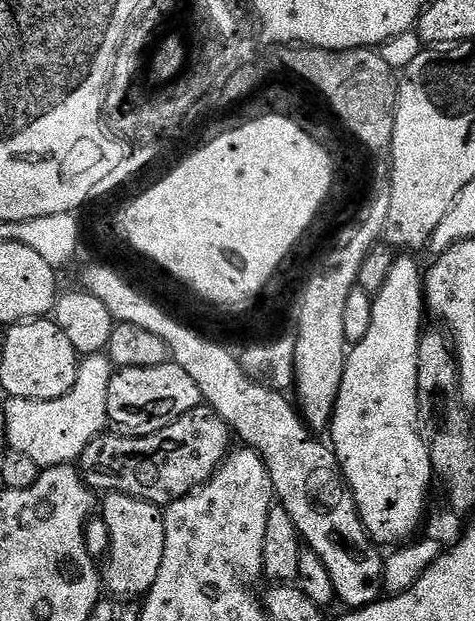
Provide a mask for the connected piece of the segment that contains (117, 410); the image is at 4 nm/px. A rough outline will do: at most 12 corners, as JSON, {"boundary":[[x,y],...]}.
{"boundary":[[172,361],[120,368],[107,389],[123,435],[155,433],[202,406]]}

